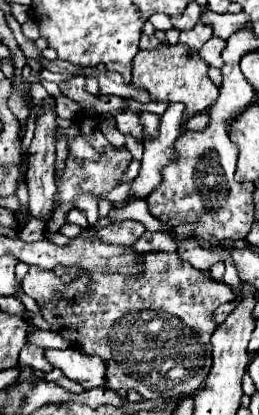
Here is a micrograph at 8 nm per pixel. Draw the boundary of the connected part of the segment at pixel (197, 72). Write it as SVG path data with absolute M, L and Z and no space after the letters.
M161 42L159 48L155 50L139 50L137 56L133 58L133 86L137 88L145 88L149 94L151 94L151 100L153 102L185 102L185 116L195 116L199 114L201 110L209 108L211 102L215 102L215 98L219 96L219 88L209 80L209 74L207 74L209 66L207 62L203 62L203 58L199 58L199 52L197 50L187 50L187 46L183 44L167 44L167 42Z

